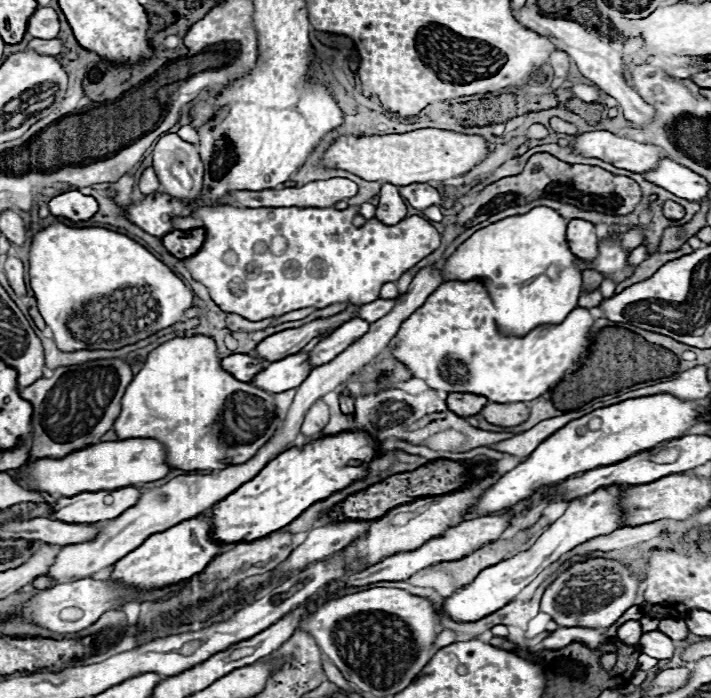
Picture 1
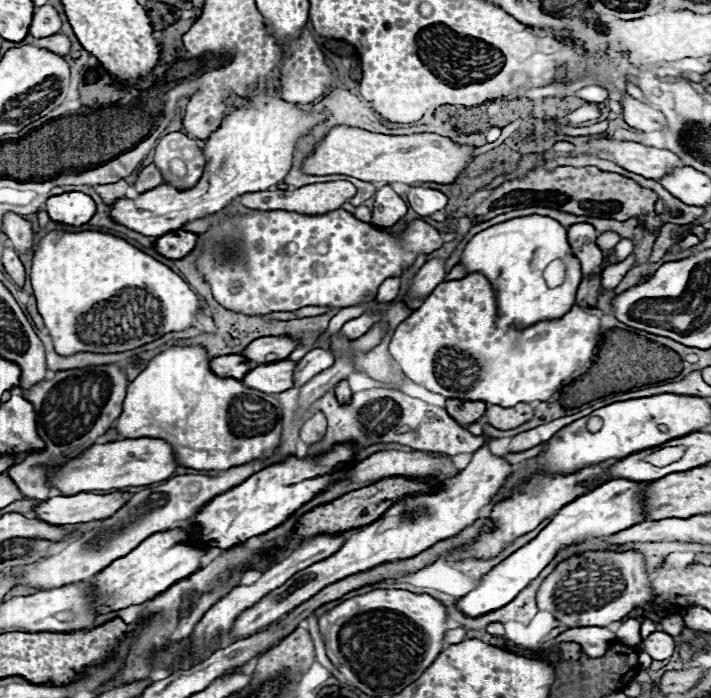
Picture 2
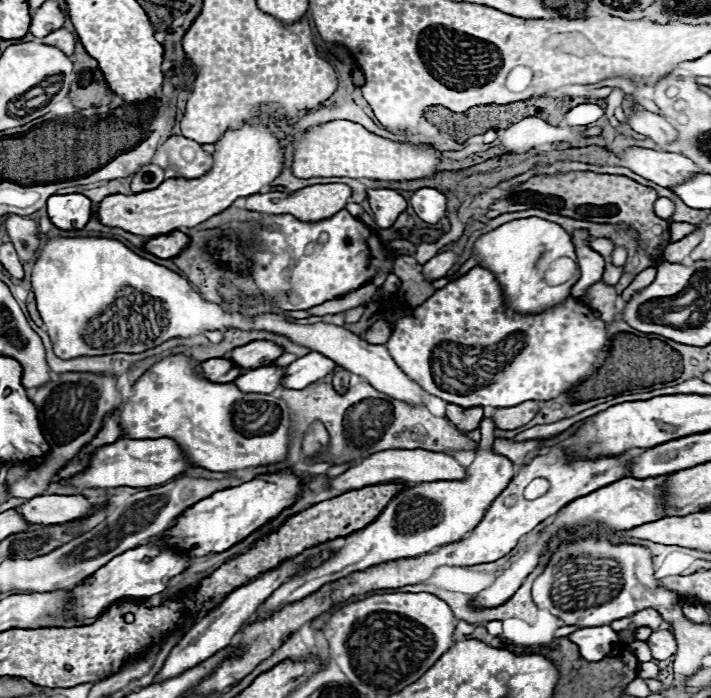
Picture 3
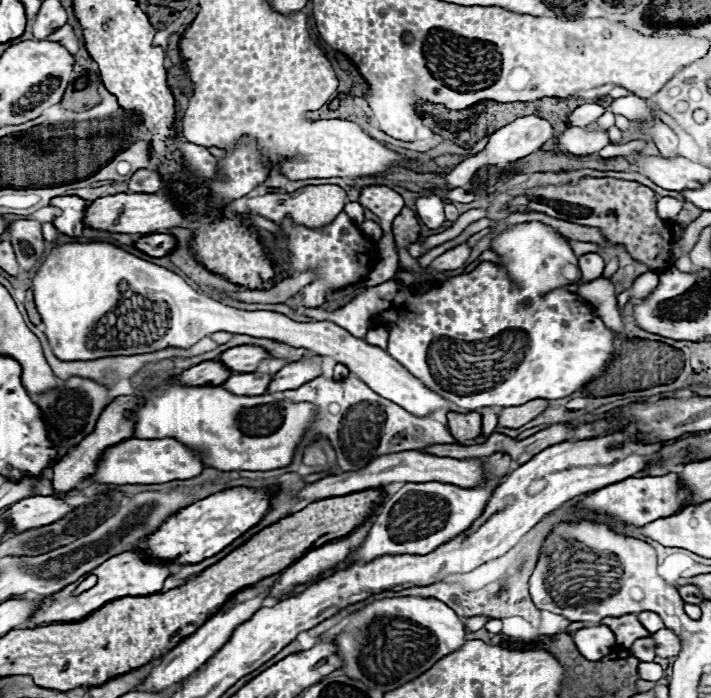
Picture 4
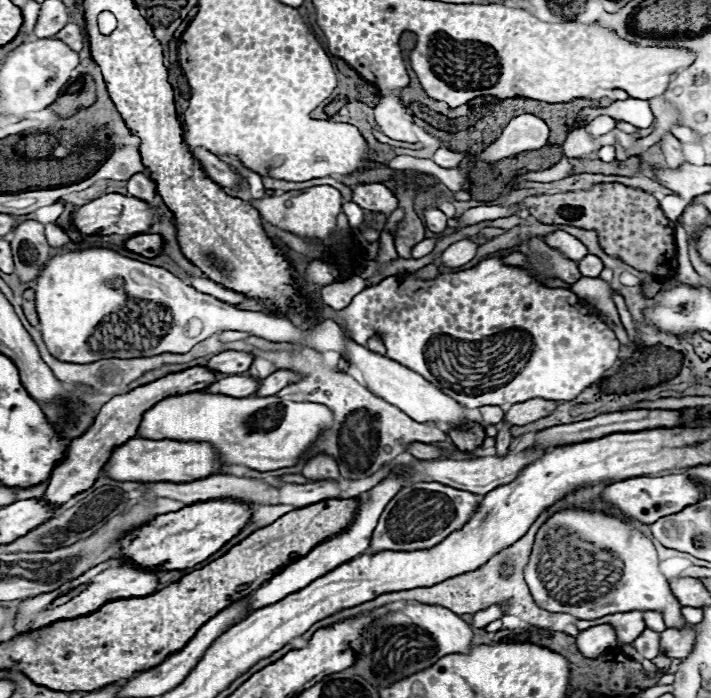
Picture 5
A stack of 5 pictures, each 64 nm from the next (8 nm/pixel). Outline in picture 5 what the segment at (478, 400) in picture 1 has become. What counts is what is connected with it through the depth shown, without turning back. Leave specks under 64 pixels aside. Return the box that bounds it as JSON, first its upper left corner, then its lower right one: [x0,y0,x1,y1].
[448,424,486,452]

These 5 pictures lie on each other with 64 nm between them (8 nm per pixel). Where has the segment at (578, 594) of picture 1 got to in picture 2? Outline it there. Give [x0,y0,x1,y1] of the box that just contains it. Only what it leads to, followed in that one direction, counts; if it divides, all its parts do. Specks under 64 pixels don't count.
[536,550,654,628]

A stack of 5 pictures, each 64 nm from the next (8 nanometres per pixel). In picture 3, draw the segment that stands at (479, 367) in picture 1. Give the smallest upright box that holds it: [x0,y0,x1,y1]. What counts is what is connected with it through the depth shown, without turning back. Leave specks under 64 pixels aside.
[388,266,610,408]

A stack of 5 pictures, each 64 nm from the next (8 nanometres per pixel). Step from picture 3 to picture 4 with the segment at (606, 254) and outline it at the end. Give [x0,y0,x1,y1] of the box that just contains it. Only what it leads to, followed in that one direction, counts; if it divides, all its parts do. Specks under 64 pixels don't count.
[568,240,599,256]

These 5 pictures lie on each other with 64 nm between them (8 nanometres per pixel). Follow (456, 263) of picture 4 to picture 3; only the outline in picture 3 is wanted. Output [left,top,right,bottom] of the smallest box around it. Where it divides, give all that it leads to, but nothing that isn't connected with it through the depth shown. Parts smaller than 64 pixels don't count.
[424,252,460,282]

